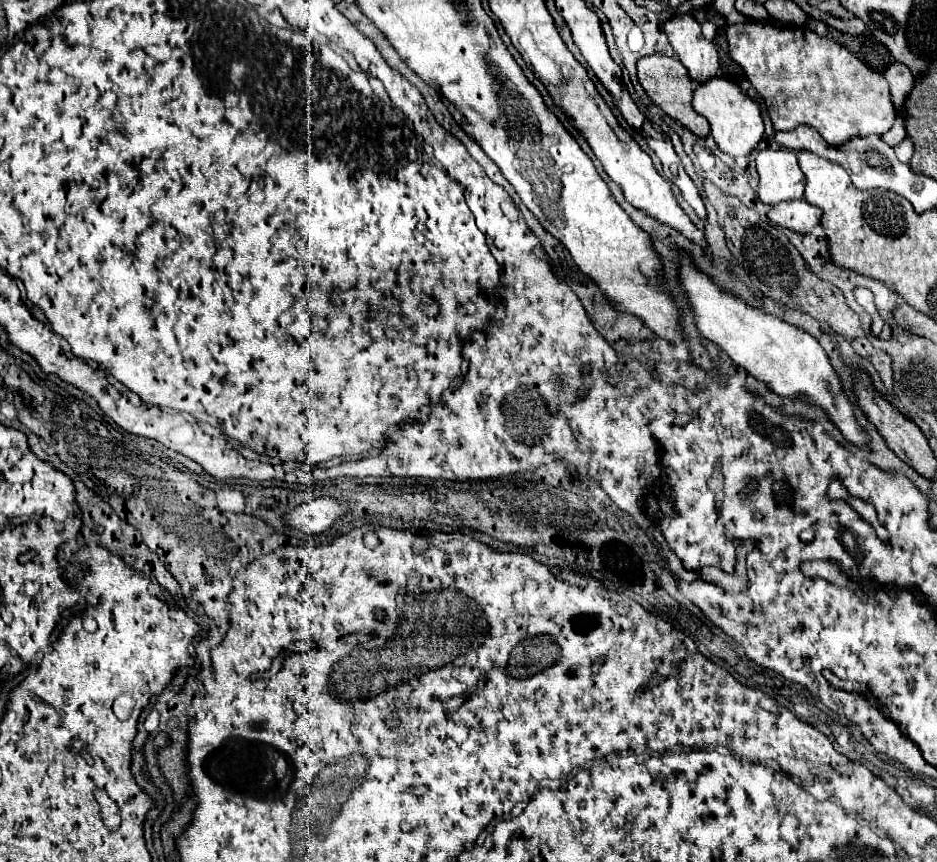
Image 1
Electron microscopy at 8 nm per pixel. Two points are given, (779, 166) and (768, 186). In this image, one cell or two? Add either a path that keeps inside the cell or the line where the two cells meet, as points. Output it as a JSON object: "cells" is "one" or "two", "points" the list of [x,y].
{"cells":"one","points":[[779,177]]}

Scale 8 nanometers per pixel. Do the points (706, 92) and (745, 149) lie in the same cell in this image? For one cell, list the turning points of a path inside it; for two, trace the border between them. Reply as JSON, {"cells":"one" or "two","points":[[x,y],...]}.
{"cells":"one","points":[[731,120]]}

